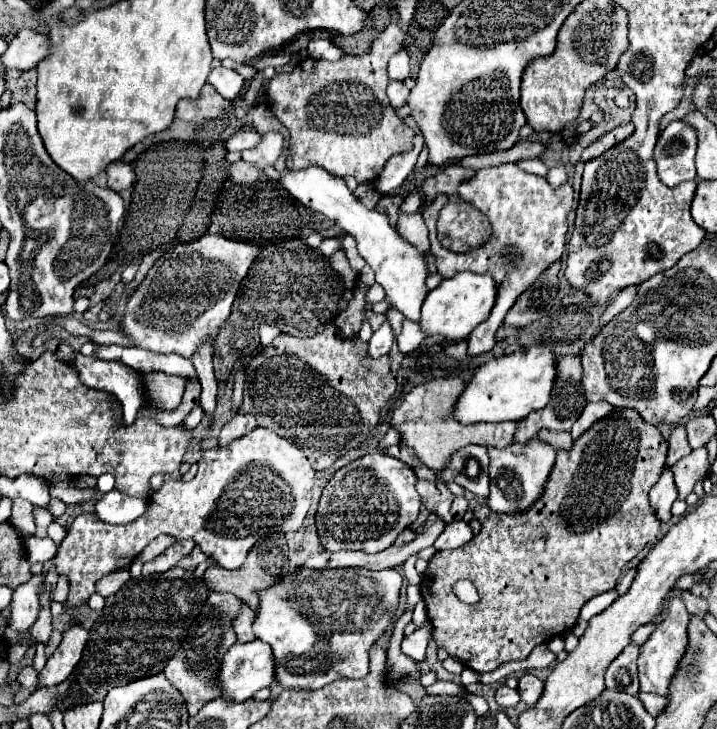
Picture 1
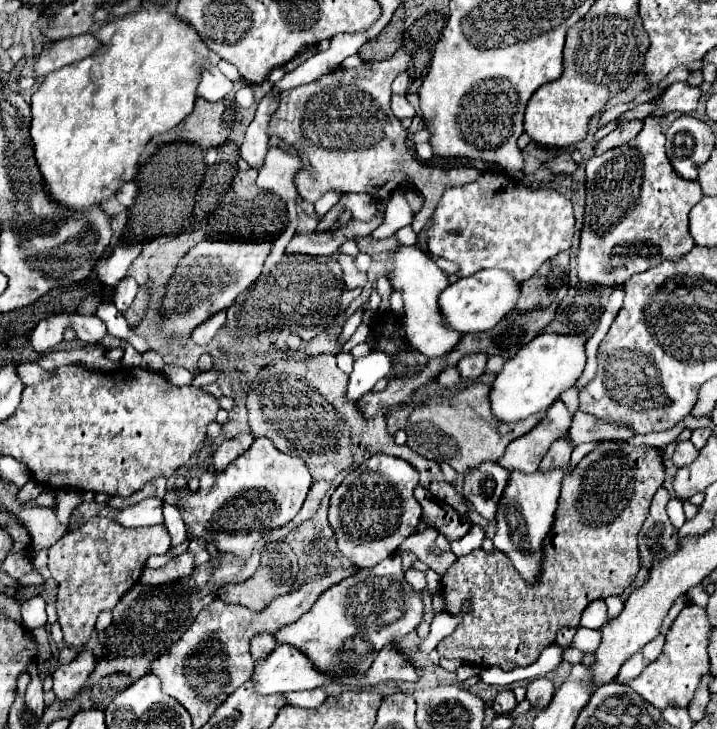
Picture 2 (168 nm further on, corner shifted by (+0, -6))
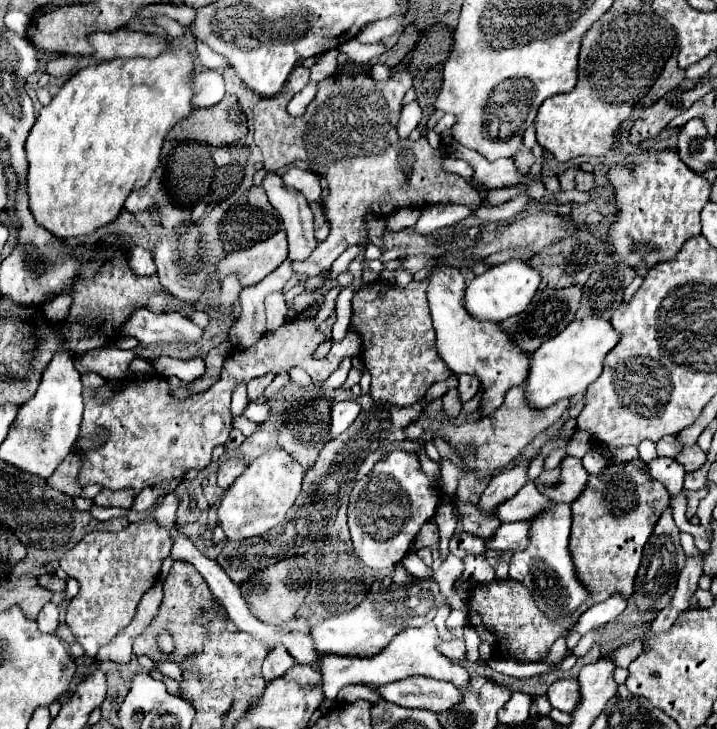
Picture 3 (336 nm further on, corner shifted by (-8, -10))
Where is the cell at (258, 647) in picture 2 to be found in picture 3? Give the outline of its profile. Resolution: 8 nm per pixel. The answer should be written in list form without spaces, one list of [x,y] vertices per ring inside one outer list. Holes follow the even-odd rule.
[[[275,648],[267,654],[261,674],[263,674],[265,682],[269,682],[269,680],[275,680],[275,676],[283,676],[293,664],[295,664],[295,660],[285,648]]]

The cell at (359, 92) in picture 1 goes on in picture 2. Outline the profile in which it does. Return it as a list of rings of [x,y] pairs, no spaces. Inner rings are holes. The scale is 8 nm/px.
[[[401,46],[391,58],[381,60],[381,62],[365,62],[353,70],[347,68],[337,68],[331,74],[321,76],[319,80],[305,84],[305,86],[297,86],[293,90],[281,92],[279,98],[279,108],[277,112],[271,116],[269,122],[269,134],[279,136],[281,140],[285,140],[287,144],[291,144],[297,152],[301,162],[305,164],[303,170],[307,170],[309,174],[303,174],[301,178],[309,178],[309,180],[297,180],[299,182],[299,194],[307,200],[307,202],[315,202],[319,200],[327,190],[339,190],[339,192],[367,192],[371,194],[375,200],[385,200],[393,188],[405,180],[413,182],[417,186],[417,190],[423,194],[423,208],[414,215],[412,228],[415,233],[419,233],[429,222],[439,202],[439,198],[443,196],[445,188],[449,186],[463,186],[469,184],[473,180],[477,180],[479,170],[475,168],[431,168],[423,162],[419,162],[413,152],[407,146],[407,130],[403,128],[401,120],[397,120],[389,108],[389,100],[391,100],[391,82],[393,78],[403,72],[407,68],[411,60],[411,54]]]

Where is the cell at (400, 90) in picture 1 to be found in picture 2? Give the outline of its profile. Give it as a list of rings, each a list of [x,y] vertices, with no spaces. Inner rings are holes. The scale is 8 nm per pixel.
[[[393,94],[393,98],[391,98],[391,110],[393,110],[393,114],[399,120],[403,120],[407,116],[415,116],[415,108],[407,102],[405,96],[399,96],[399,94]]]

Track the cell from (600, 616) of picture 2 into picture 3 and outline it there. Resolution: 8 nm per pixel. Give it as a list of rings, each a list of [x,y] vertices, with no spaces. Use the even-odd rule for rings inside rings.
[[[613,594],[613,596],[609,596],[607,600],[591,606],[591,608],[579,618],[579,622],[577,622],[575,628],[577,628],[577,632],[583,636],[583,634],[587,634],[587,632],[593,630],[593,628],[599,628],[599,626],[603,626],[603,624],[607,624],[607,622],[613,622],[625,608],[627,608],[627,598],[623,598],[621,594]]]

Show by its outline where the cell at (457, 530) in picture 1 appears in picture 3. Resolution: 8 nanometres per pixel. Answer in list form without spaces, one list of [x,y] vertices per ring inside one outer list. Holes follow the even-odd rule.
[[[529,522],[501,524],[497,534],[487,542],[487,548],[505,552],[521,552],[527,546],[529,546]]]

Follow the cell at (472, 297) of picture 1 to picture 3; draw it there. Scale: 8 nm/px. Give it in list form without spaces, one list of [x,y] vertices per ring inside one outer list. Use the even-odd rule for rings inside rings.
[[[509,260],[509,262],[503,262],[503,264],[497,264],[493,268],[489,268],[485,274],[477,276],[467,286],[465,306],[479,320],[503,322],[509,316],[521,314],[529,306],[529,302],[533,300],[539,284],[541,284],[541,276],[531,264],[527,264],[523,260]]]

